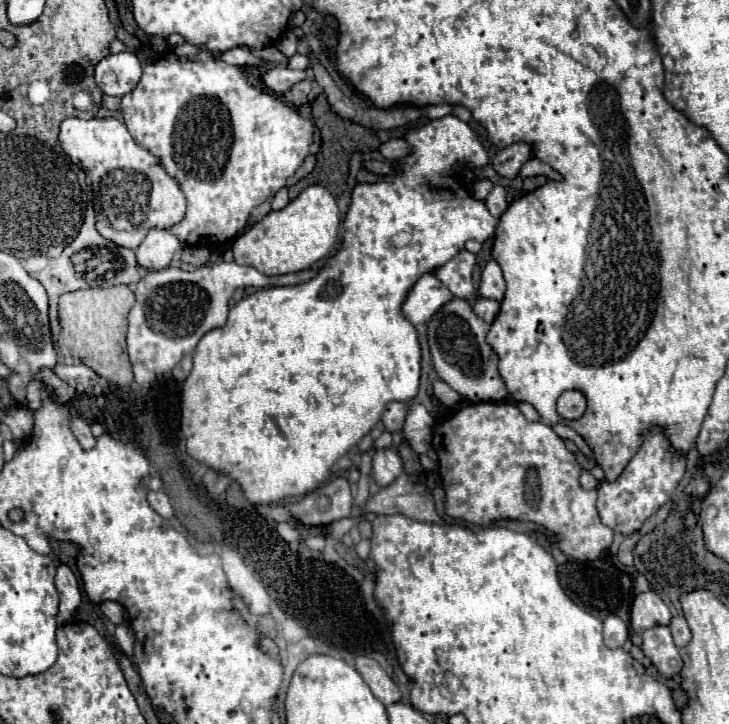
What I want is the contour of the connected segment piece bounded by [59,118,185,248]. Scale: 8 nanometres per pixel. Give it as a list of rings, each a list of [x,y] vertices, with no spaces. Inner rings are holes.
[[[67,118],[61,122],[61,134],[59,142],[67,156],[81,168],[85,168],[87,178],[93,182],[93,204],[97,214],[97,230],[107,240],[113,240],[117,246],[125,248],[137,248],[149,228],[171,228],[177,222],[185,218],[185,196],[179,190],[179,184],[175,178],[167,176],[165,170],[157,164],[157,158],[135,144],[127,128],[117,118]]]

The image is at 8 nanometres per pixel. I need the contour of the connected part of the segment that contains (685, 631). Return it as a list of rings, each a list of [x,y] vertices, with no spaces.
[[[675,616],[675,618],[671,620],[669,628],[671,628],[673,642],[675,642],[677,648],[683,648],[683,646],[691,640],[691,632],[689,632],[689,626],[687,626],[687,622],[685,622],[683,616]]]

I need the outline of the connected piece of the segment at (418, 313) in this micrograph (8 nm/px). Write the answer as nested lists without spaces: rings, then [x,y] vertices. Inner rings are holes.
[[[423,274],[413,284],[413,290],[409,290],[401,306],[401,314],[405,314],[405,318],[417,326],[427,322],[451,298],[453,294],[433,274]]]

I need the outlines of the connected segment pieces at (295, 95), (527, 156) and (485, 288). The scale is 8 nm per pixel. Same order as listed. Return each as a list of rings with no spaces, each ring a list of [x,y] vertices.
[[[303,80],[303,82],[297,82],[283,98],[291,104],[291,106],[301,106],[307,102],[307,94],[311,92],[311,80]]]
[[[517,142],[523,146],[507,146],[497,152],[497,156],[491,160],[493,170],[503,178],[515,178],[523,164],[533,158],[533,146],[527,142]]]
[[[489,260],[481,272],[481,282],[477,288],[477,298],[491,298],[491,300],[503,300],[505,294],[505,280],[501,274],[501,268],[495,260]]]

